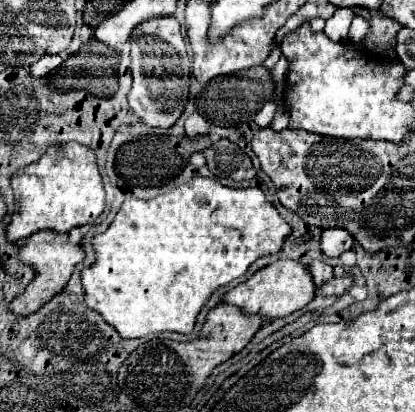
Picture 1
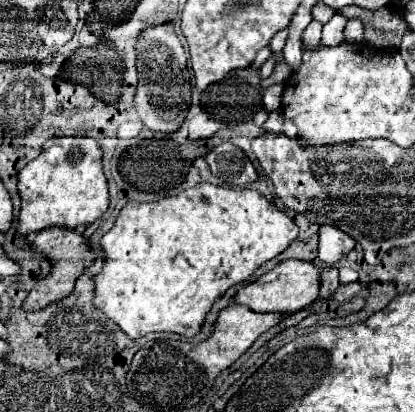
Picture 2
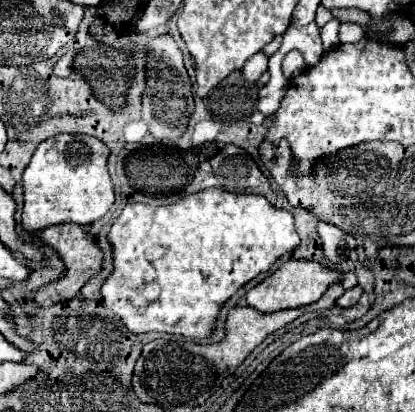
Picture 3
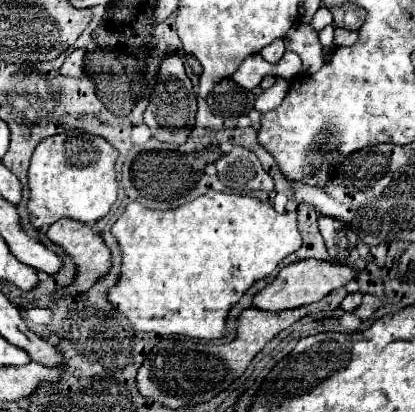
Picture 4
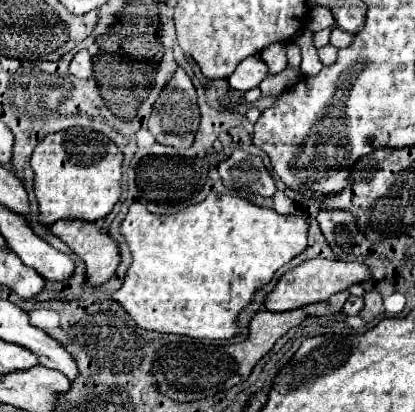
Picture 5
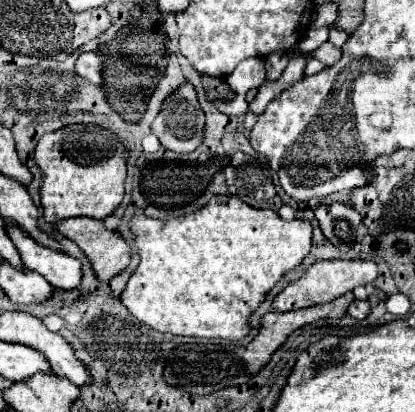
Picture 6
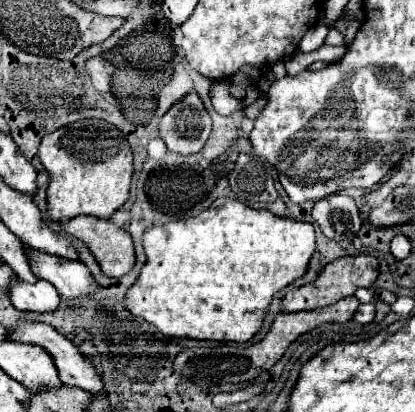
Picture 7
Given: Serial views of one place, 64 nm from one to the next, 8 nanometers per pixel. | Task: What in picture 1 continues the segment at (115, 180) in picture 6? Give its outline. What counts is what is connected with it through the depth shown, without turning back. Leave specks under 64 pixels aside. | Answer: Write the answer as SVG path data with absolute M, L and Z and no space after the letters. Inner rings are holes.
M78 142L50 146L38 162L12 176L12 190L16 192L18 210L6 226L10 242L22 242L40 230L68 232L76 226L92 224L104 210L104 188L94 152Z

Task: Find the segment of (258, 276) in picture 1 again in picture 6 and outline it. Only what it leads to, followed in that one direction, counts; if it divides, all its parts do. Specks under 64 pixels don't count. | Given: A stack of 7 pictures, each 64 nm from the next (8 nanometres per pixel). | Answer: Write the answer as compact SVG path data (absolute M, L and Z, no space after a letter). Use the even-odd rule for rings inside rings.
M320 260L320 262L314 262L304 276L284 286L284 290L274 298L272 310L288 312L288 310L300 310L300 308L332 302L334 298L346 292L352 292L356 286L366 286L374 282L376 276L378 276L378 270L372 260Z

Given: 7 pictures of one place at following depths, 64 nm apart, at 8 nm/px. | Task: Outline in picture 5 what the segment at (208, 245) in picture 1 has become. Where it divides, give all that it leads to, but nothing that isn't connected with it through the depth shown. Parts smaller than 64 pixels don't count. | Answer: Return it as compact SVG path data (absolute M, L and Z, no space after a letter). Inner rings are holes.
M218 192L172 216L156 216L136 202L120 224L120 234L132 252L132 264L122 288L112 298L130 314L138 328L200 340L228 340L238 332L236 316L252 300L252 294L270 282L280 266L306 248L306 232L308 224L302 216L282 216L246 198Z

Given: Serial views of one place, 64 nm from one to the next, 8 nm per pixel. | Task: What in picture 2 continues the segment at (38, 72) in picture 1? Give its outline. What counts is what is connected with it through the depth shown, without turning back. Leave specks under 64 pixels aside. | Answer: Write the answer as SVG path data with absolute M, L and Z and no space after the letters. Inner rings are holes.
M58 55L50 64L38 64L38 70L40 70L40 74L52 78L52 76L58 76L60 74L66 61L67 57L65 55Z

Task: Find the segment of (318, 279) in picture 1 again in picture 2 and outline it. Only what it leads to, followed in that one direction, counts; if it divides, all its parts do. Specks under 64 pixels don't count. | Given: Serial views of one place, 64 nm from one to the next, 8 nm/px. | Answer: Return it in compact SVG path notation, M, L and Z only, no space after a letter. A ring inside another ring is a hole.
M334 267L320 268L321 271L321 286L320 300L330 298L330 294L338 288L338 269Z

